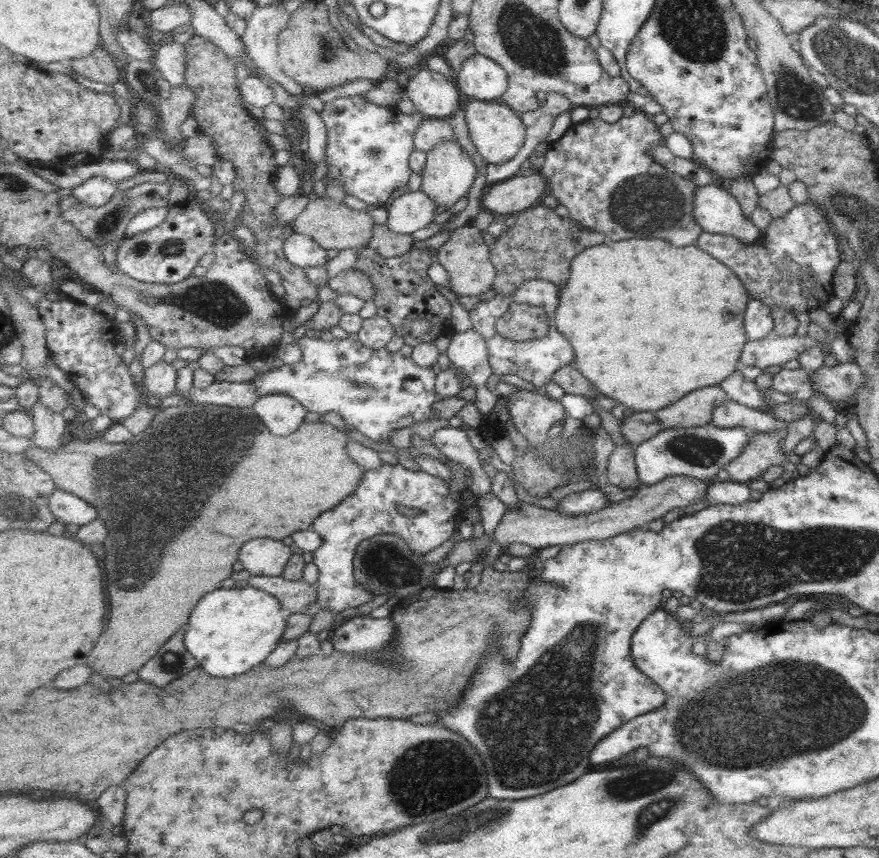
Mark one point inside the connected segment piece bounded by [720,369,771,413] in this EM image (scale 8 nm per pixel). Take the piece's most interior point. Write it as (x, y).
(738, 388)

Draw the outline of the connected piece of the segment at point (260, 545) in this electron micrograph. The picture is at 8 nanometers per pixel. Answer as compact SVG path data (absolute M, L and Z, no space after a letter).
M258 538L244 546L242 562L252 575L282 576L294 556L290 545L274 538Z

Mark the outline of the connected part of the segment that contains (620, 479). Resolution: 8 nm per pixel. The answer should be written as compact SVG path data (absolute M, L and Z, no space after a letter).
M626 440L624 443L616 445L609 457L607 475L610 482L617 487L640 488L643 485L637 466L636 447Z

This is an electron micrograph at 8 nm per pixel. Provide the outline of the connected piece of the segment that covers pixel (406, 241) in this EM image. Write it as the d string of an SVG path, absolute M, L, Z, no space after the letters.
M388 224L375 226L375 237L369 242L369 246L386 258L394 258L410 252L412 244L416 242L413 234L394 232Z

